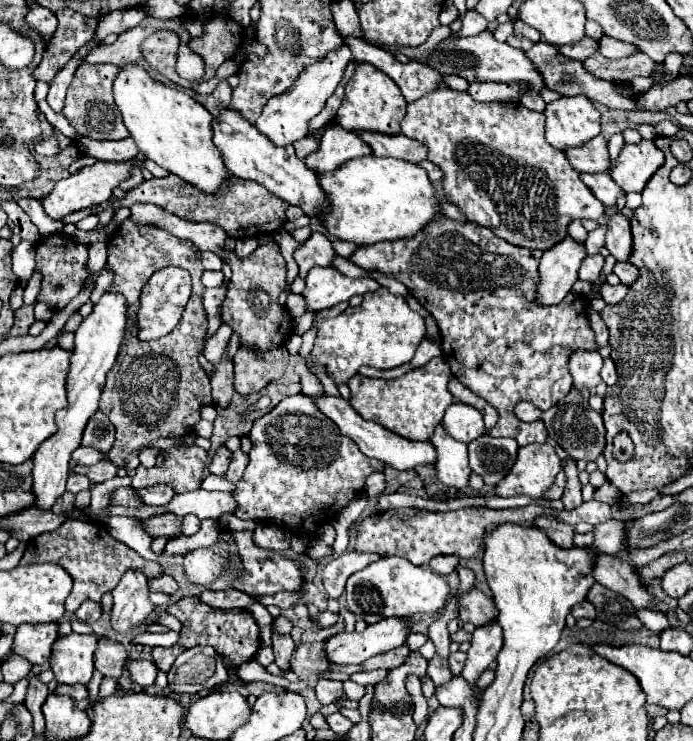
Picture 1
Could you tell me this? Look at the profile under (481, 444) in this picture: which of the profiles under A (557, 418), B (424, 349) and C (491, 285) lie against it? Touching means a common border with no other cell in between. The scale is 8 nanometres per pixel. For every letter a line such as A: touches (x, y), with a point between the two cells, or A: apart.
A: apart
B: apart
C: touches (503, 437)

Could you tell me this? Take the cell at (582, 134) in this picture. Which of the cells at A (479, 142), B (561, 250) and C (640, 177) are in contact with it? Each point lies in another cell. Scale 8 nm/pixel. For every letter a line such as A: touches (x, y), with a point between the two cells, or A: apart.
A: touches (545, 138)
B: apart
C: apart

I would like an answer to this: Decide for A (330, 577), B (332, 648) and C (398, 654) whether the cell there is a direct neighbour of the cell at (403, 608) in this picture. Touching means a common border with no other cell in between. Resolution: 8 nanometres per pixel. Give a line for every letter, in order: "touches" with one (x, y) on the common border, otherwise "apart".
A: touches (358, 570)
B: touches (389, 617)
C: apart

